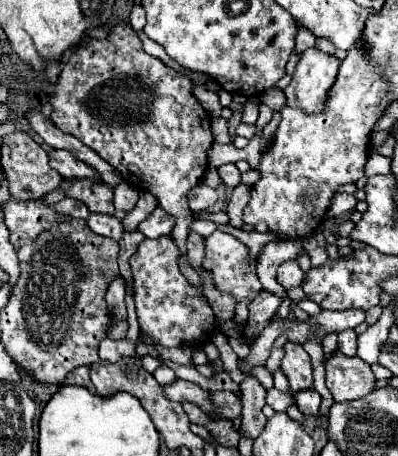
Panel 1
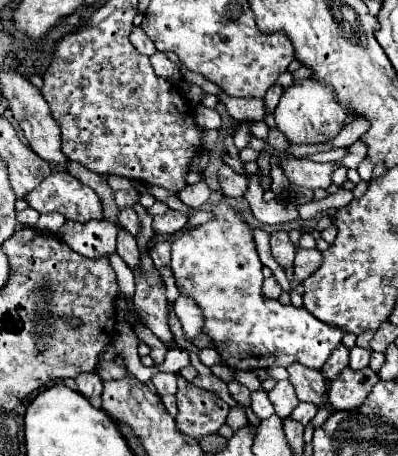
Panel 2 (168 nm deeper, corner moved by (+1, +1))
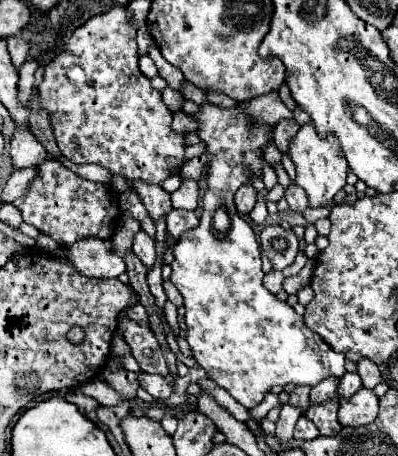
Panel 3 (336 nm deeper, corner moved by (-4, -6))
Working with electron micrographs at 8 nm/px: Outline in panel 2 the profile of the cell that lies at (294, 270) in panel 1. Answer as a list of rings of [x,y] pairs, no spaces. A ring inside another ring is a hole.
[[[273,231],[271,233],[271,253],[273,259],[283,267],[293,267],[295,259],[295,245],[289,241],[289,235],[285,231]]]

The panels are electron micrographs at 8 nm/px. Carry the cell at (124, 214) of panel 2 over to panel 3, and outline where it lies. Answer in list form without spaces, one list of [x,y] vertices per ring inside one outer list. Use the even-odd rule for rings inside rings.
[[[138,232],[138,234],[136,234],[132,252],[140,258],[140,262],[142,262],[148,270],[152,270],[154,260],[156,260],[156,250],[154,250],[154,240],[152,240],[146,232]]]

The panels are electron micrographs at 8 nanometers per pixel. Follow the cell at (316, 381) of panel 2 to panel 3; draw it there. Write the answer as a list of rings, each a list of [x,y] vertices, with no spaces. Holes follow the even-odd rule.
[[[328,400],[324,404],[312,406],[304,412],[304,416],[314,422],[314,426],[320,430],[320,436],[334,436],[342,430],[338,422],[338,400]]]

